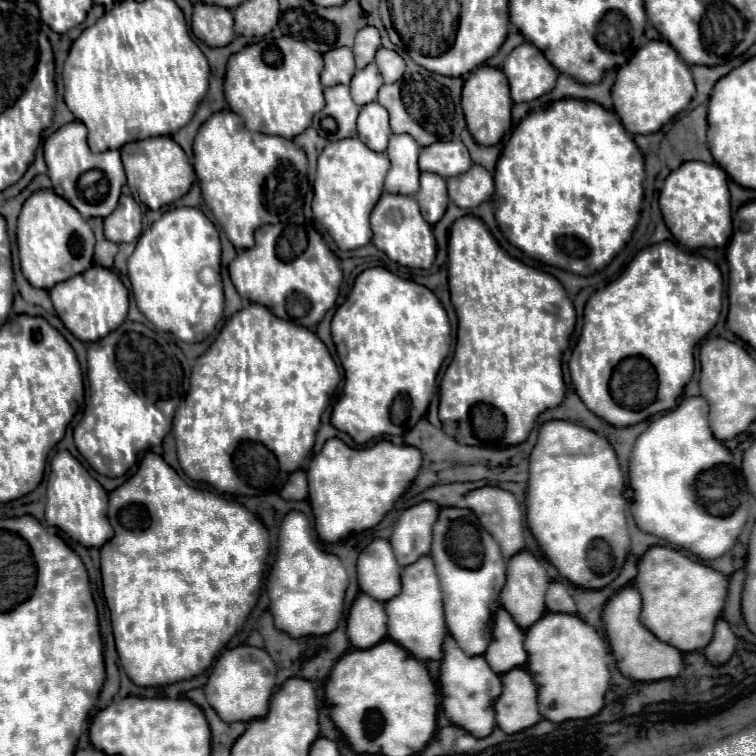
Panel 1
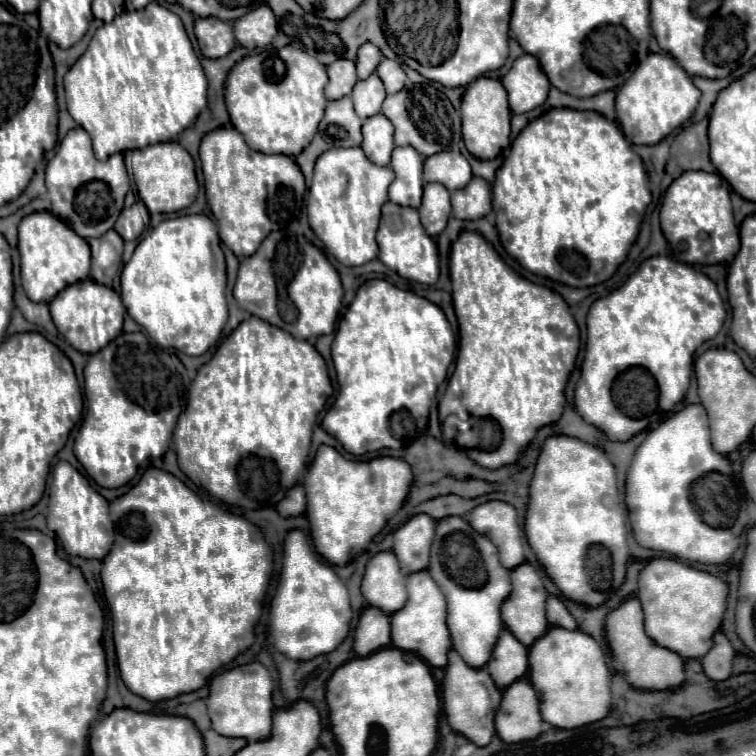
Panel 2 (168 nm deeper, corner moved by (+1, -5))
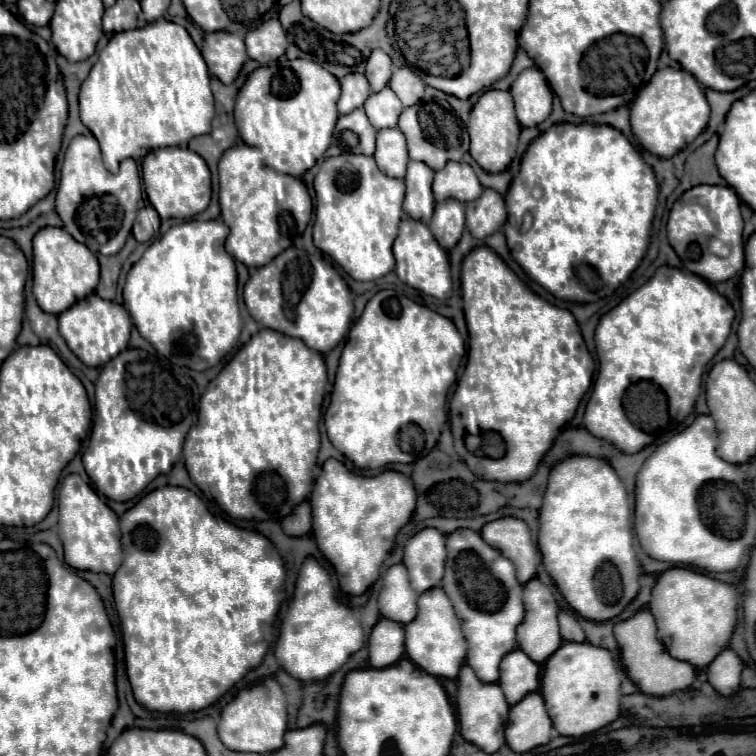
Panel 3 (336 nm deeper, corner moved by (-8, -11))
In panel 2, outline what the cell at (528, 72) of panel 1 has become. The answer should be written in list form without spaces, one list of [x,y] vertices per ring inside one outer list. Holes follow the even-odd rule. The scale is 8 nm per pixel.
[[[531,55],[515,59],[501,83],[509,93],[509,107],[513,113],[529,113],[543,105],[551,87],[547,75],[539,69],[539,61]]]

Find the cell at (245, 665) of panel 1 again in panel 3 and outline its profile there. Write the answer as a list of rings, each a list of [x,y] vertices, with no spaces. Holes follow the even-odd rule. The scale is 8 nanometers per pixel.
[[[262,683],[256,687],[246,687],[236,693],[236,697],[222,709],[220,723],[218,723],[218,735],[220,741],[232,749],[232,751],[254,751],[254,753],[270,753],[284,745],[284,737],[280,737],[286,731],[288,717],[280,715],[280,687],[270,683]]]

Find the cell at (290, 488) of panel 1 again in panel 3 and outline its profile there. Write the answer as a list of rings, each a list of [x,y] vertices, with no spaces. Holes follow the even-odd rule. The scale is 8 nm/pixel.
[[[302,501],[300,505],[296,505],[294,511],[282,519],[282,529],[294,537],[308,535],[312,529],[312,507],[310,507],[310,503]]]

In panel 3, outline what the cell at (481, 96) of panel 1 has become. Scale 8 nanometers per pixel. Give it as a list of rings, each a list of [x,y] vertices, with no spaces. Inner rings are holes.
[[[496,89],[486,91],[472,107],[468,133],[470,133],[470,155],[484,171],[498,173],[508,169],[510,161],[516,155],[516,145],[520,135],[520,123],[516,123],[510,91],[496,91]]]

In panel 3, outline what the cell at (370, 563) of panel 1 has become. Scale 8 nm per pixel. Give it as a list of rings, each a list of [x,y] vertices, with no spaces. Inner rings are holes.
[[[402,563],[388,567],[382,575],[382,589],[378,595],[378,609],[382,617],[406,625],[418,613],[416,601],[418,595],[410,587],[406,567]]]

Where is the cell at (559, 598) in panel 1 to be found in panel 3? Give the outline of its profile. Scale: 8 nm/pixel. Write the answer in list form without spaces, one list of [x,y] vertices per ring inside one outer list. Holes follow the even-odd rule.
[[[560,611],[560,633],[562,633],[562,639],[564,641],[584,641],[584,631],[582,627],[578,625],[578,621],[568,615],[566,611]]]

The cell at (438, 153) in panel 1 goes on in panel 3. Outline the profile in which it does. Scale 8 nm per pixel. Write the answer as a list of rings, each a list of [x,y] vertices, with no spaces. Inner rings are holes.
[[[448,163],[448,167],[436,171],[432,191],[436,201],[454,197],[462,203],[474,201],[482,193],[482,185],[468,163]]]

